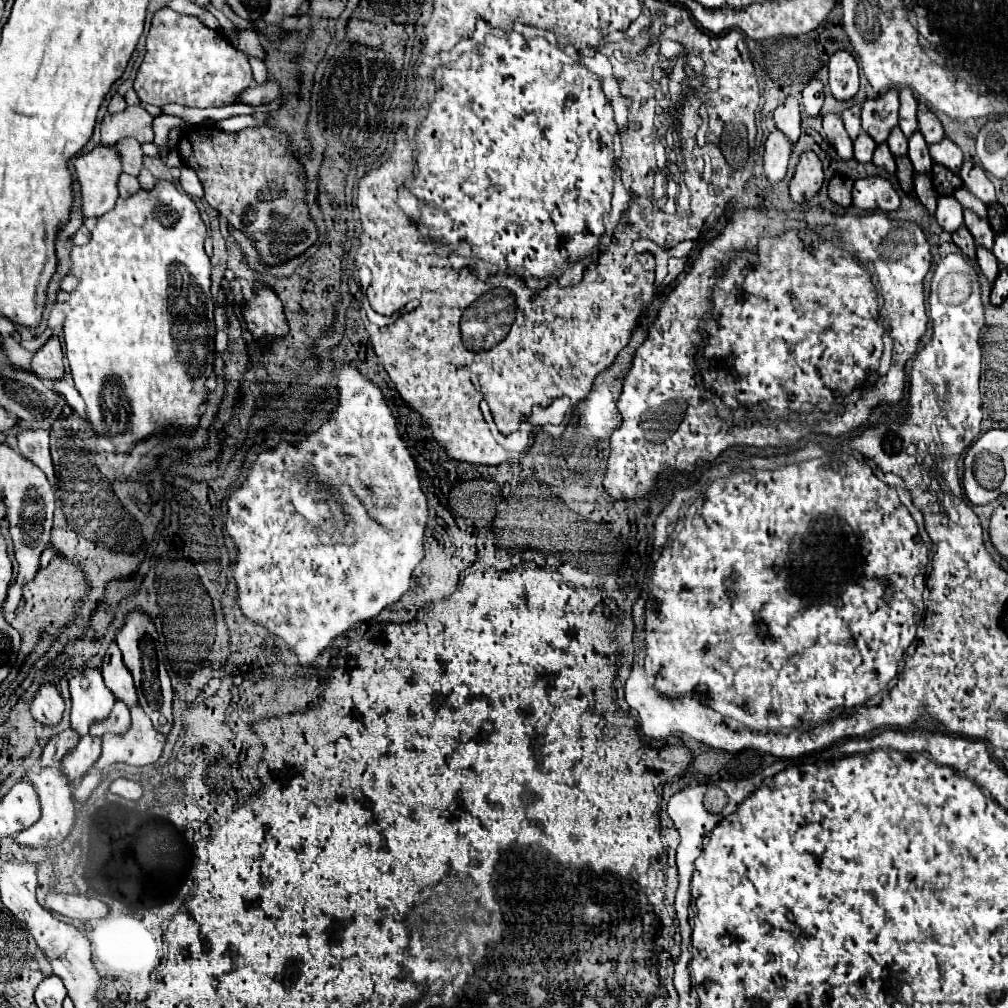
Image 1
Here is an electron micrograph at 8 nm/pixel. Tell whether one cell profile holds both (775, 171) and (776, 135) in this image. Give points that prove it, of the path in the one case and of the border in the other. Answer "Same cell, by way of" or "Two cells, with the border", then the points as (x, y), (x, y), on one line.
Same cell, by way of (782, 153)

